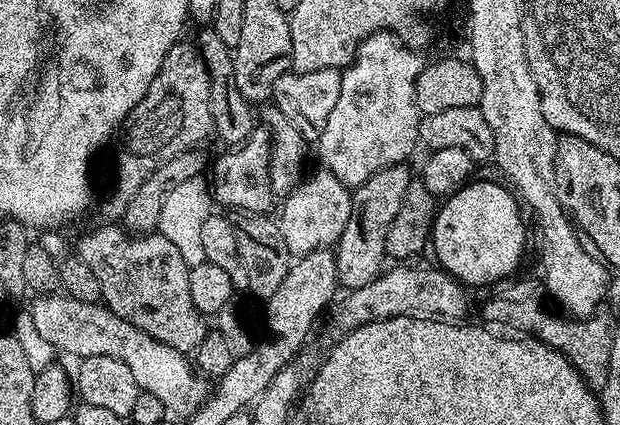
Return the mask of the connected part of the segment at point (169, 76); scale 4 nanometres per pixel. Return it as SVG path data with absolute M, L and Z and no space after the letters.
M181 41L166 53L162 69L146 89L146 97L124 119L118 135L120 148L116 151L116 188L104 203L105 213L123 216L124 206L142 189L142 181L154 169L170 161L170 157L178 157L178 153L197 150L212 134L208 70L195 42Z

